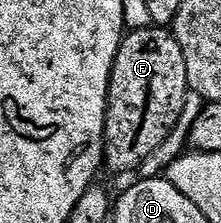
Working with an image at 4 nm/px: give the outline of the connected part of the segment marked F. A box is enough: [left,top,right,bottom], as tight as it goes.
[104,25,189,175]

